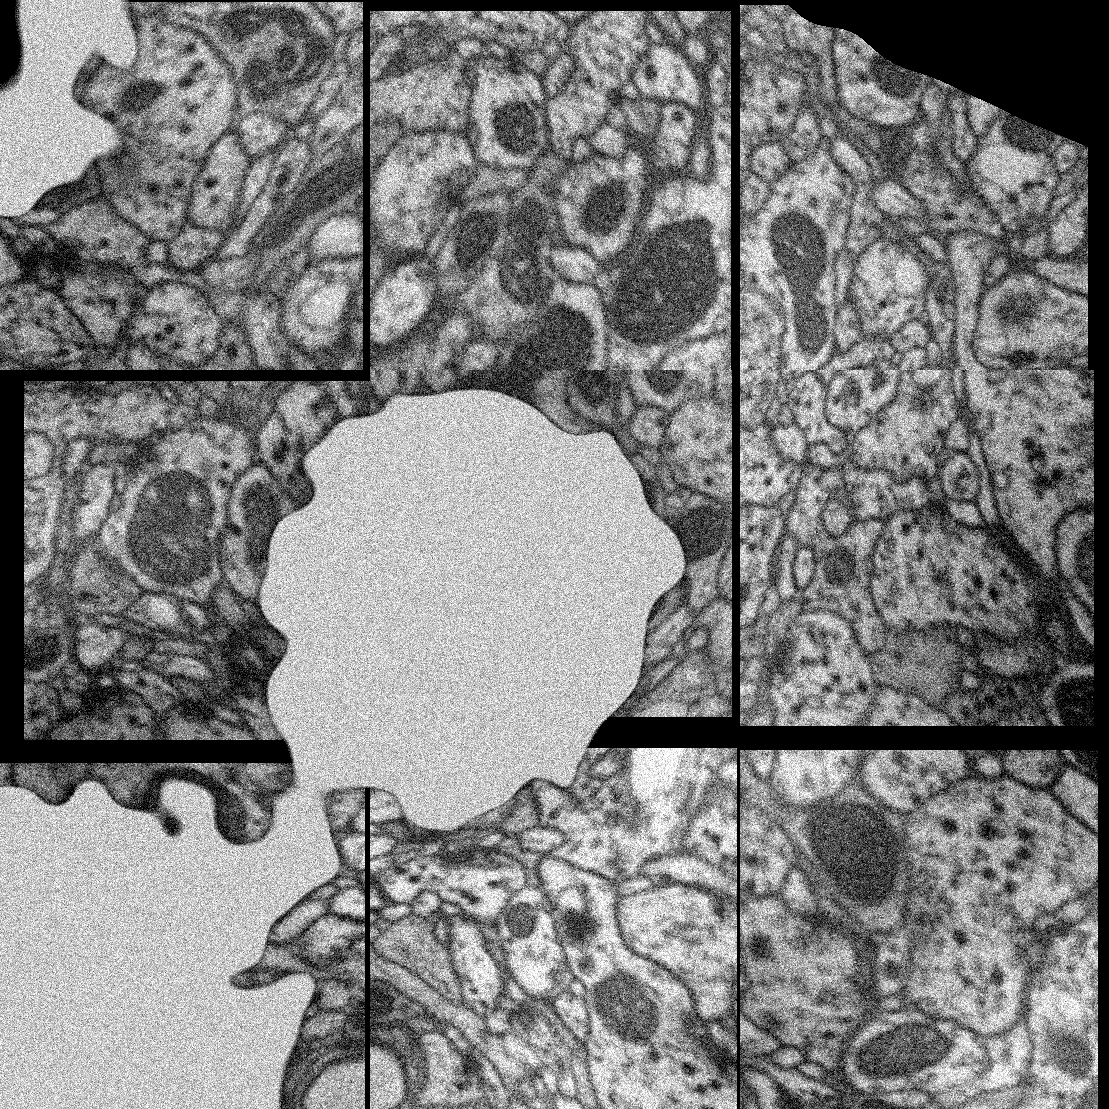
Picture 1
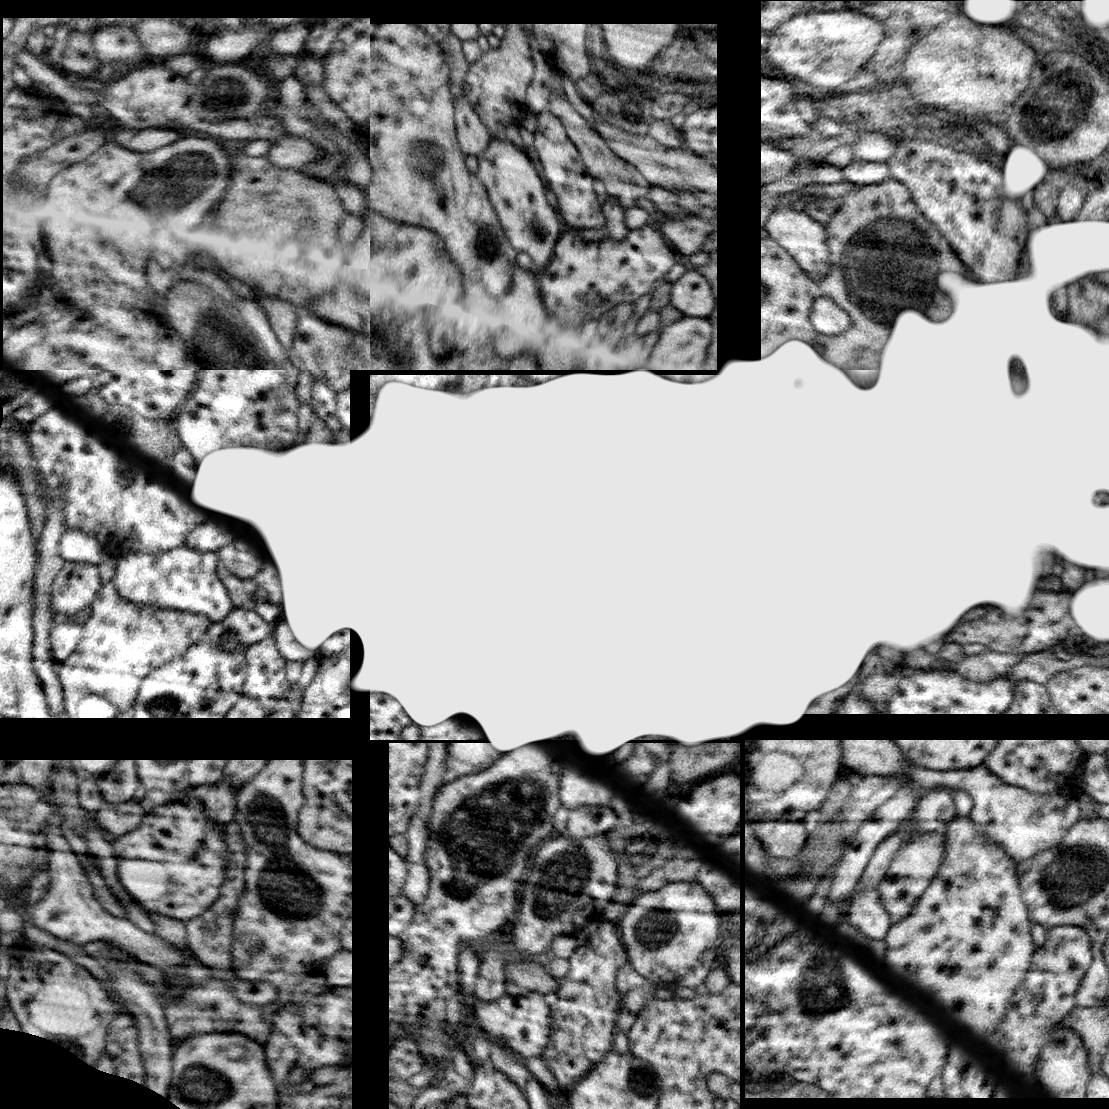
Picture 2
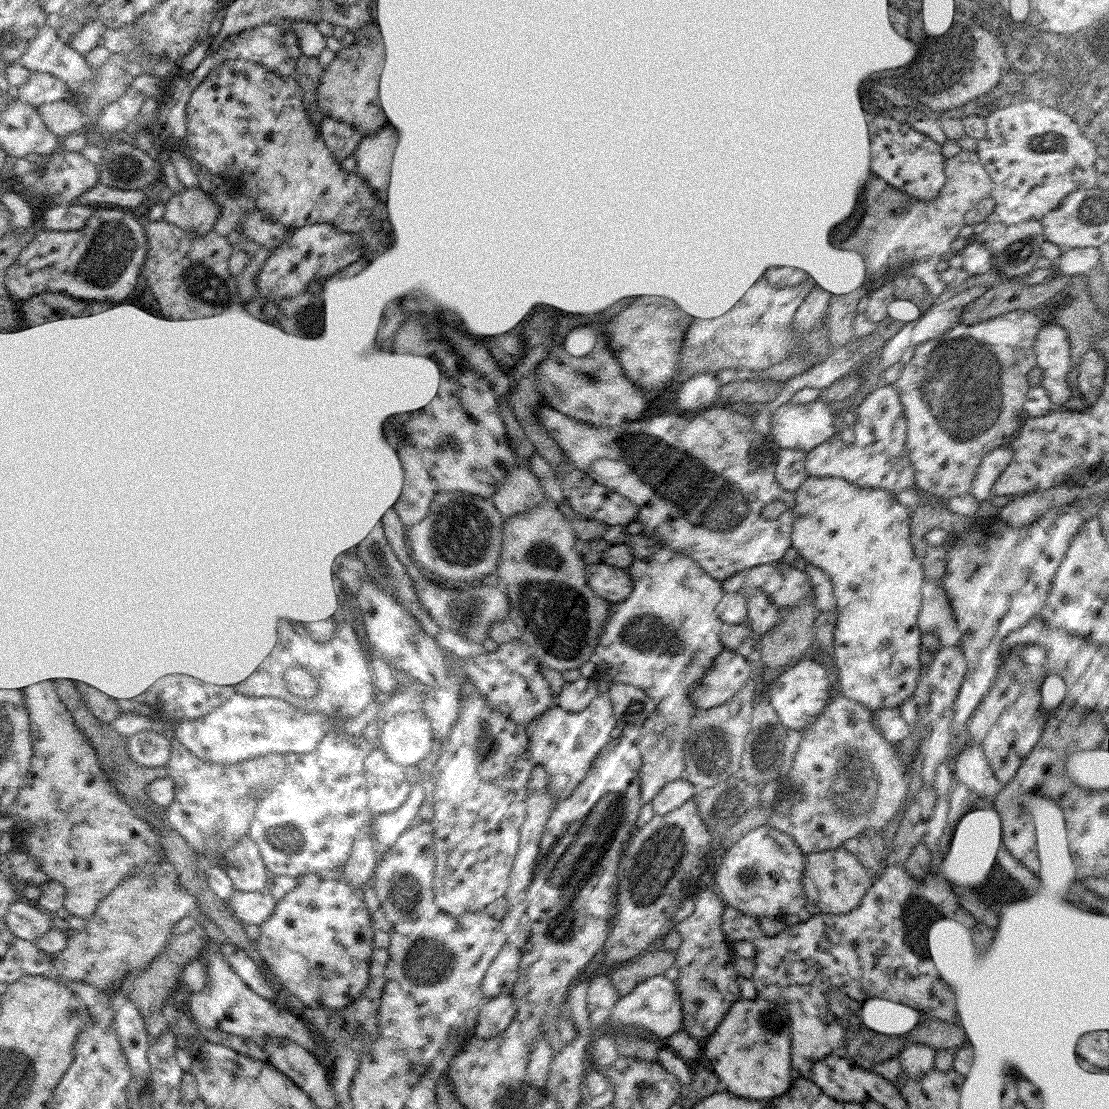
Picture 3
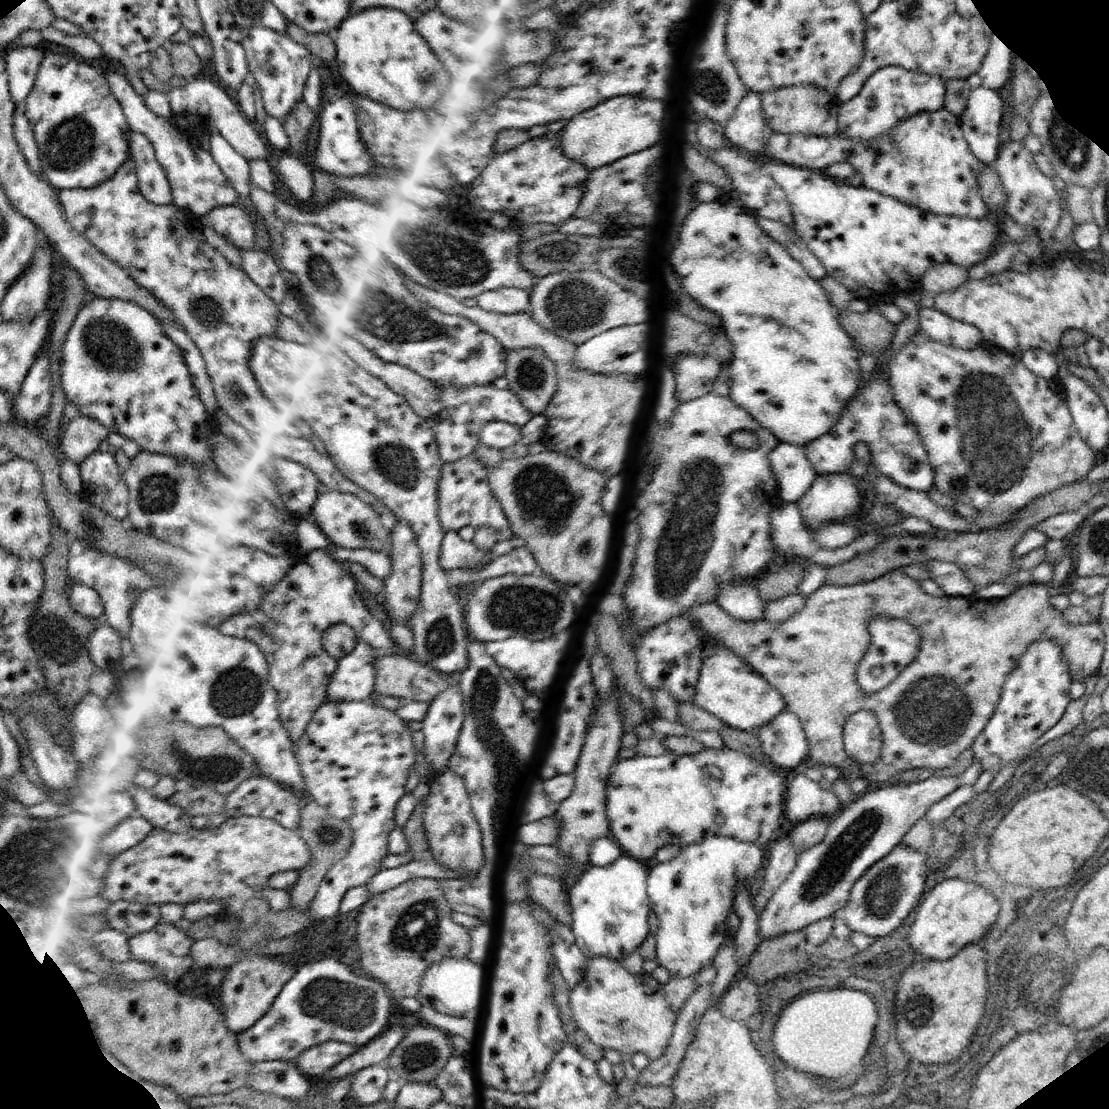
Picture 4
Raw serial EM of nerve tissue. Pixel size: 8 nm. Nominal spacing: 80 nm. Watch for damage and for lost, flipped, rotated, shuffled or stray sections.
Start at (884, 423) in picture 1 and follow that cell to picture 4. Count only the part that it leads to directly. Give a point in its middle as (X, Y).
(116, 584)

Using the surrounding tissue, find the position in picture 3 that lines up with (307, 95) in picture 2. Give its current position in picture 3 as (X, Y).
(178, 162)

